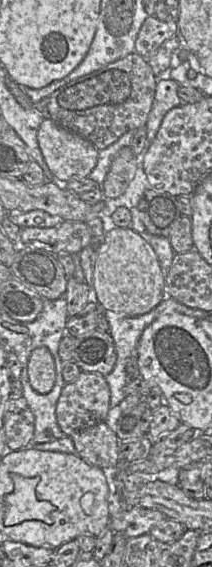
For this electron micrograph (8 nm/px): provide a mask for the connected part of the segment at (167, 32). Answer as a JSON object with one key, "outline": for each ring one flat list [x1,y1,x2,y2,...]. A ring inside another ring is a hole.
{"outline":[[147,16,135,42,135,52,146,61,166,40,177,36,178,24,173,20,160,21,155,16]]}

